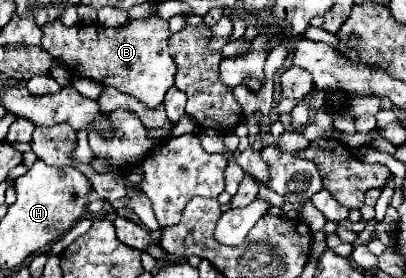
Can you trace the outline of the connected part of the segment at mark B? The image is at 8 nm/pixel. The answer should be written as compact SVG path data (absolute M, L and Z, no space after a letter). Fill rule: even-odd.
M148 16L142 20L128 20L120 28L102 28L76 24L66 28L60 20L42 26L42 48L62 62L70 74L90 78L102 86L118 88L124 94L134 96L148 108L158 108L164 94L174 84L176 64L168 54L168 22L160 16Z

